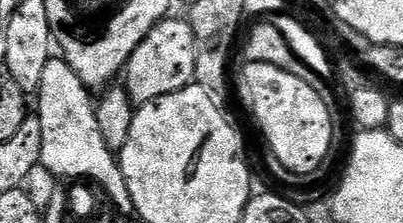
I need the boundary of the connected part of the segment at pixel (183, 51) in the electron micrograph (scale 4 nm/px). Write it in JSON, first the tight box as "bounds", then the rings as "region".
{"bounds":[125,16,199,107],"region":[[[168,16],[154,26],[127,62],[125,89],[136,107],[149,104],[161,96],[169,96],[195,82],[199,47],[195,44],[190,21],[183,19],[182,22],[175,17]]]}

